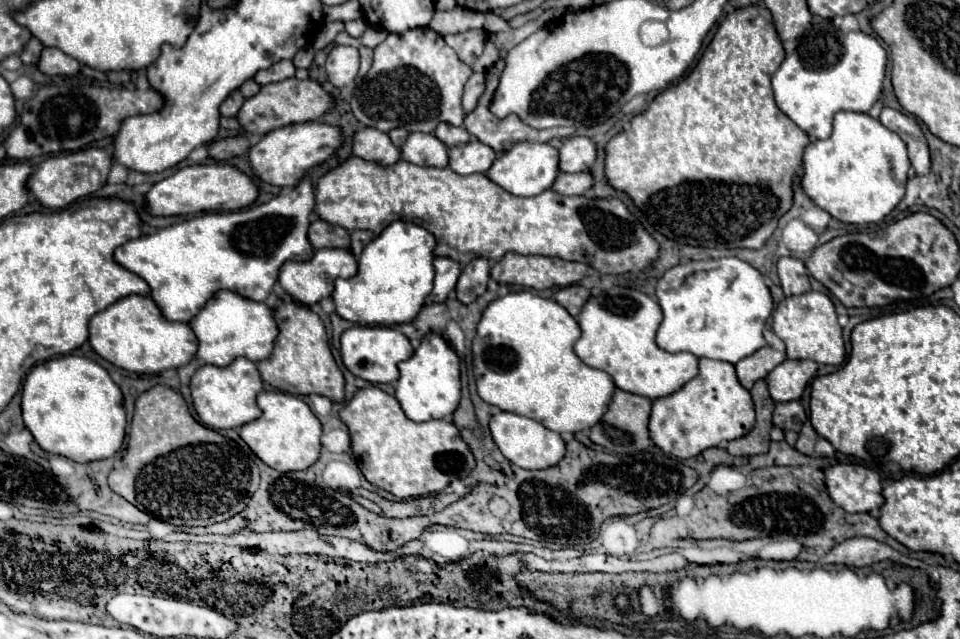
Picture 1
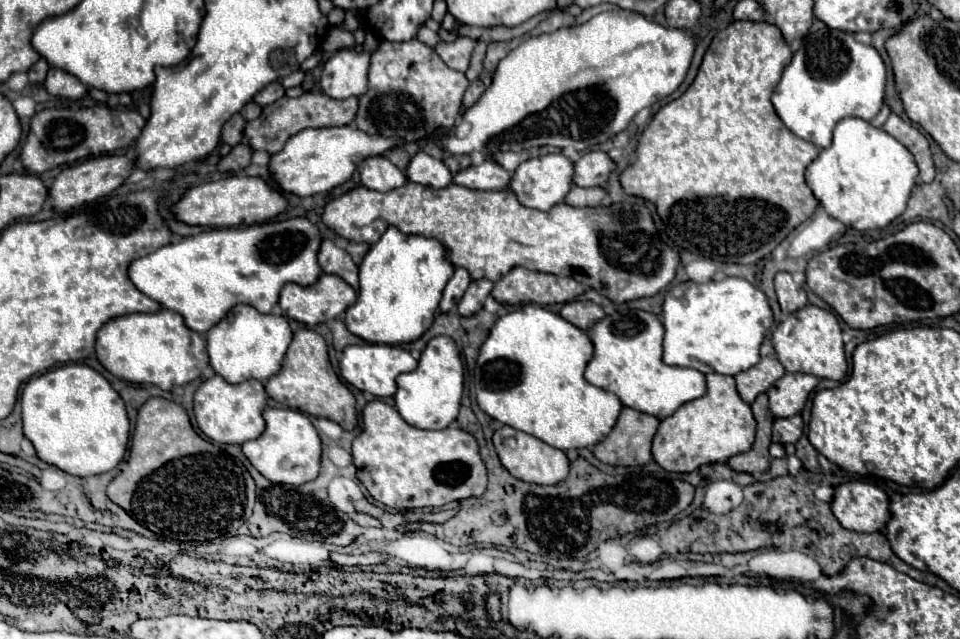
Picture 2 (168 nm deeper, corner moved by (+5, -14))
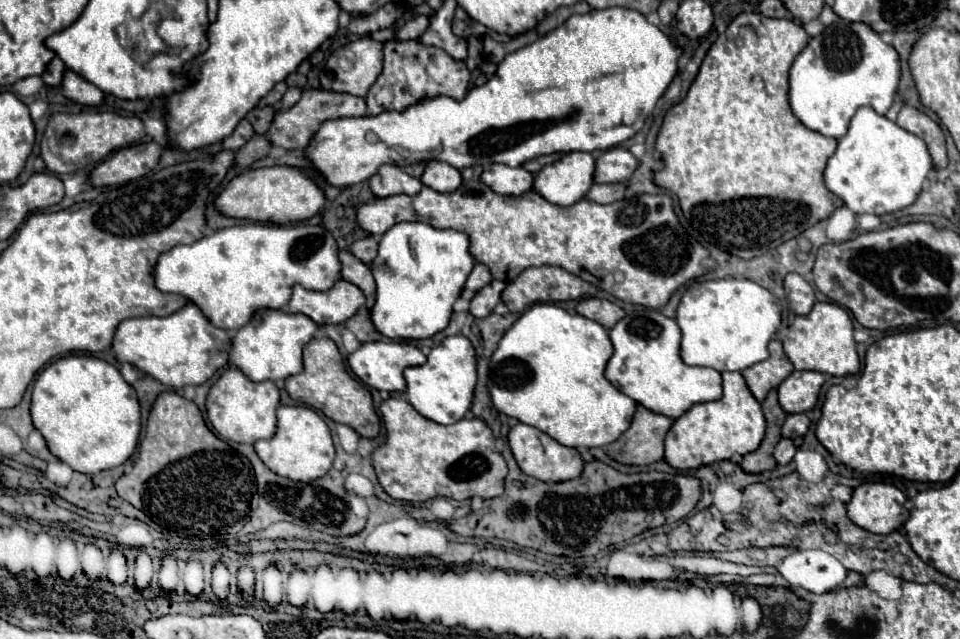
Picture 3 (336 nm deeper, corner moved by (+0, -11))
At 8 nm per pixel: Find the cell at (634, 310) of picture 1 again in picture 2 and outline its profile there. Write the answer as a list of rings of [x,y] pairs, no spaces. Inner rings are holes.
[[[624,310],[624,314],[614,312],[594,324],[588,334],[594,342],[594,358],[588,362],[584,376],[590,384],[614,392],[624,406],[656,418],[666,418],[682,404],[706,394],[706,376],[702,372],[664,364],[664,324],[658,316],[644,310]]]

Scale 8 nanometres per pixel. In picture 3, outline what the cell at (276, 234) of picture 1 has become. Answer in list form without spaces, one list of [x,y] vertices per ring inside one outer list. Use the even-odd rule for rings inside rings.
[[[235,225],[219,229],[191,245],[175,245],[173,249],[159,255],[153,277],[155,287],[163,293],[175,293],[187,297],[197,305],[203,315],[219,329],[237,331],[243,327],[257,309],[281,309],[289,303],[295,283],[301,283],[305,289],[327,291],[341,277],[341,263],[337,259],[337,243],[329,231],[315,225]]]

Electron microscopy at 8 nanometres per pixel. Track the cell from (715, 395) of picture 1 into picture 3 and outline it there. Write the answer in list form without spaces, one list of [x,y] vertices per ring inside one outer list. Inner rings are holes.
[[[741,373],[723,375],[723,397],[717,401],[697,403],[681,417],[677,417],[665,437],[665,461],[675,469],[697,469],[717,461],[731,459],[731,455],[747,455],[755,451],[765,433],[765,417],[759,401],[751,395]]]

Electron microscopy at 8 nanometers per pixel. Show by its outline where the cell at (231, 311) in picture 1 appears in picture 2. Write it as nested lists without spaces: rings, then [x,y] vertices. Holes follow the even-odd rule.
[[[238,304],[222,322],[218,322],[214,328],[206,332],[210,364],[214,372],[230,384],[240,384],[250,378],[260,382],[268,380],[270,376],[280,372],[292,336],[294,330],[284,316],[260,314],[256,308],[248,304]]]

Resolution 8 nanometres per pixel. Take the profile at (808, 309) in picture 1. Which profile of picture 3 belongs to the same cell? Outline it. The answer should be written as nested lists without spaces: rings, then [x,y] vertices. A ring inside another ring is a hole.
[[[815,303],[809,315],[795,317],[789,333],[783,339],[785,355],[791,359],[795,369],[811,369],[829,375],[855,375],[861,369],[855,339],[853,339],[853,323],[845,309],[835,303]]]

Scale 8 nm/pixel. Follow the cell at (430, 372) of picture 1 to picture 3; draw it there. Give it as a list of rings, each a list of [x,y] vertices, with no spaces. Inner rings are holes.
[[[465,335],[445,337],[443,343],[431,349],[425,365],[405,369],[405,381],[407,381],[407,401],[415,407],[419,415],[441,425],[457,423],[471,407],[473,389],[477,381],[475,351],[471,341]]]

